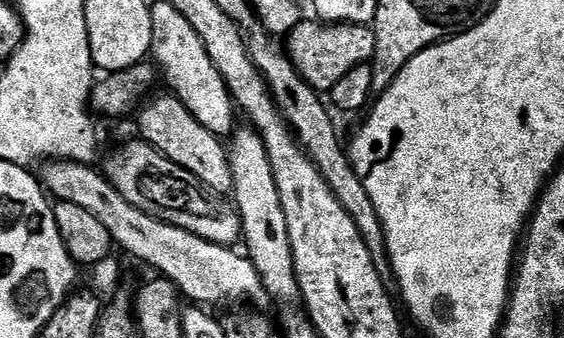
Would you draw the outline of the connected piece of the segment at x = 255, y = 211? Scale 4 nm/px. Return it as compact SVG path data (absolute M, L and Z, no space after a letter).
M252 127L244 128L238 128L227 145L233 180L231 197L241 215L243 245L249 248L247 256L261 276L262 286L285 301L298 300L297 269L293 266L287 215L283 211L279 187L275 183L275 171L271 167L271 159L260 133Z

